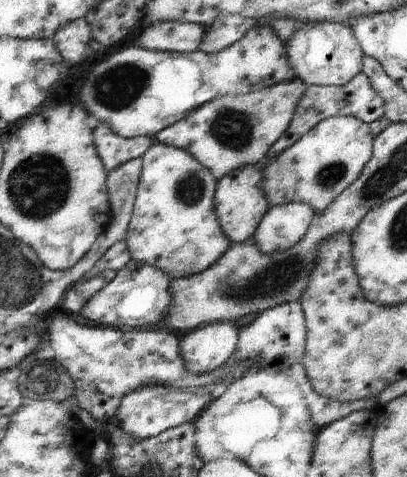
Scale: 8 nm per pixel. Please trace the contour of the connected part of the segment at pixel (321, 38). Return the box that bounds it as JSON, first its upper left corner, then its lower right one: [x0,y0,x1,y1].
[284,21,365,86]

